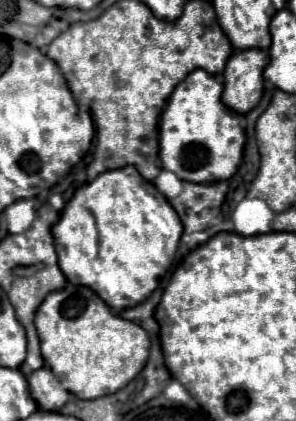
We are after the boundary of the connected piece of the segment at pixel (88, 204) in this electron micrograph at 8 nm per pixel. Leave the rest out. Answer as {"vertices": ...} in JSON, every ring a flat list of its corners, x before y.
{"vertices":[[134,166,102,172,78,188,54,226,60,270,72,284,90,286,116,312,144,302,156,290,174,260,180,236,178,214]]}

